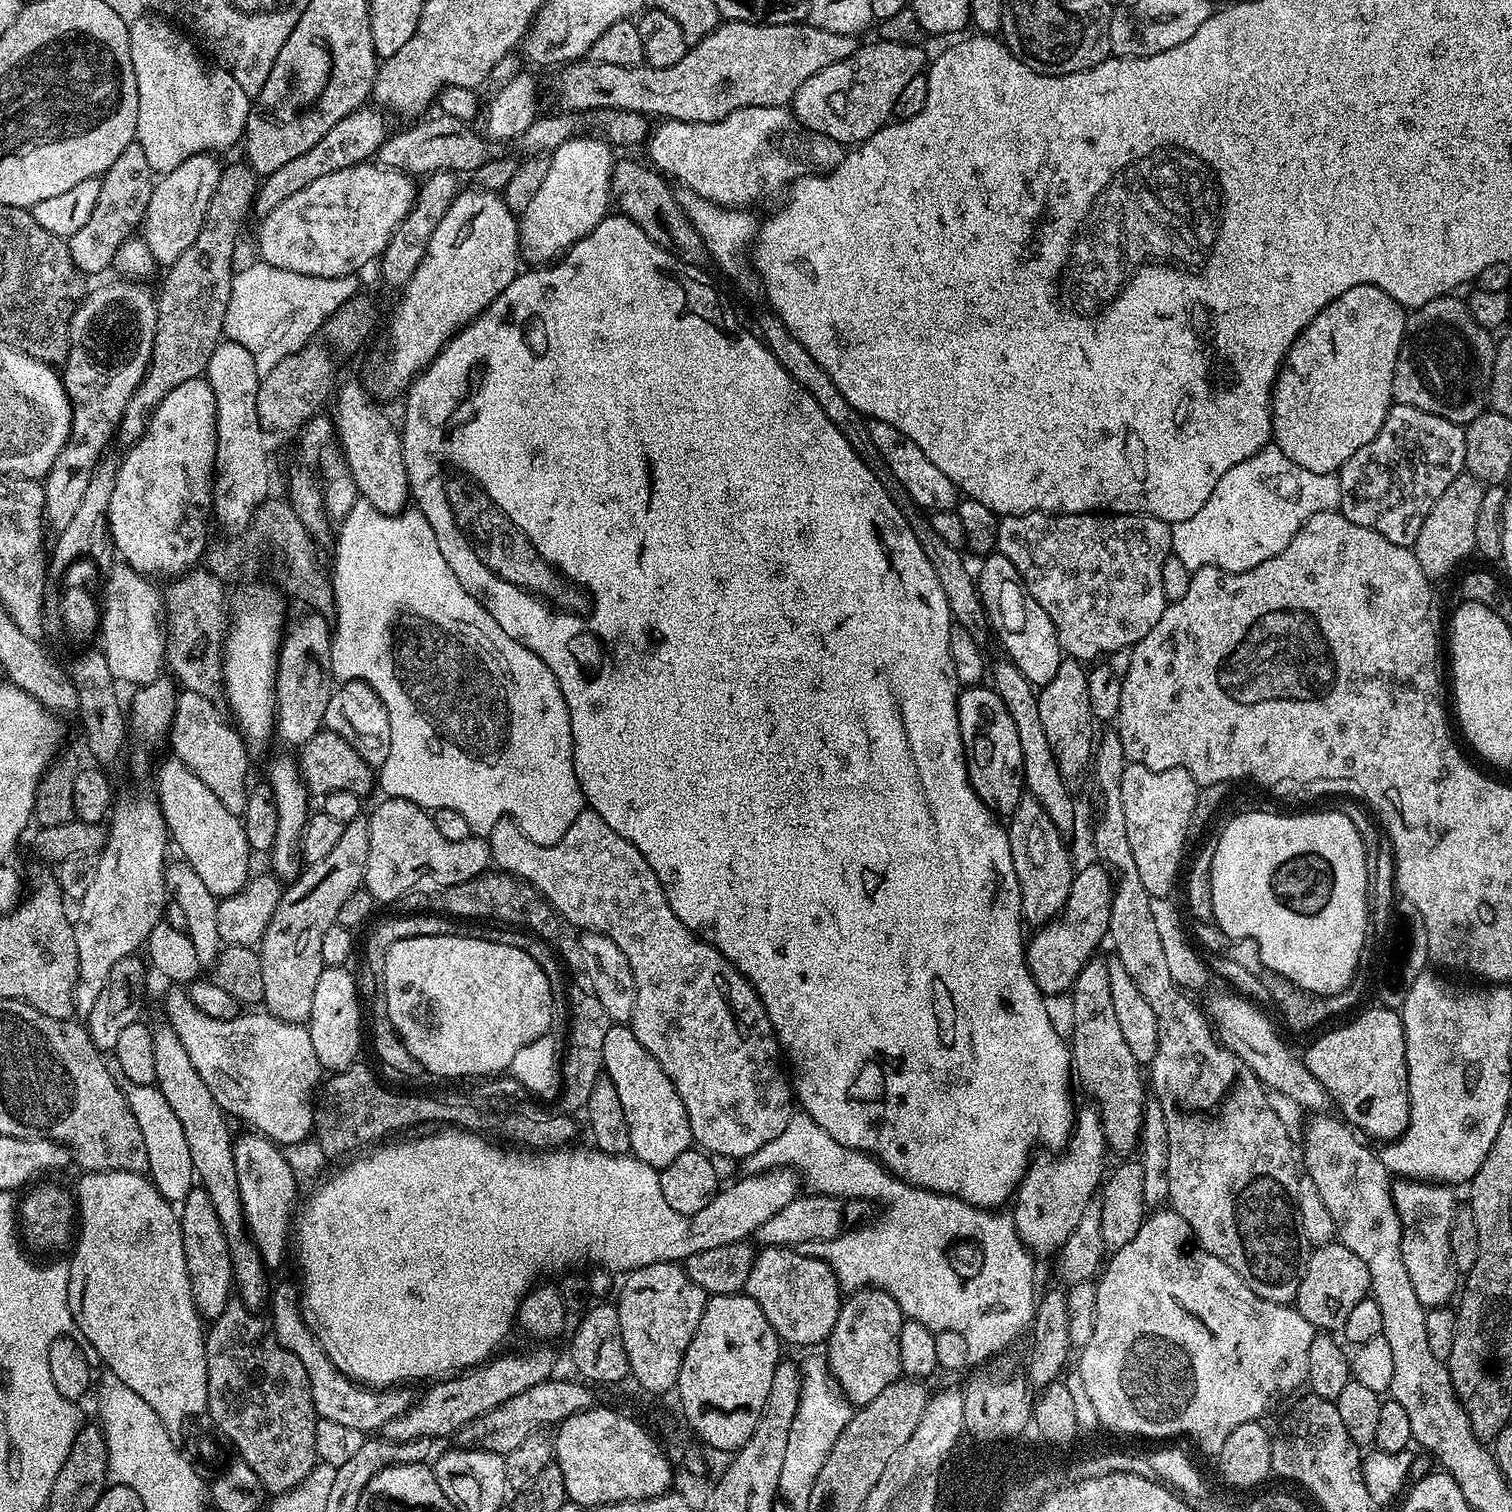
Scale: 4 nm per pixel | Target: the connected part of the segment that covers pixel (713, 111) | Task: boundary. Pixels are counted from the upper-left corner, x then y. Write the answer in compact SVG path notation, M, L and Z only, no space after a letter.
M724 20L720 22L712 32L706 34L704 38L696 44L689 47L688 52L680 59L674 62L674 66L666 66L665 68L649 68L647 66L606 66L606 62L598 62L597 64L590 59L584 58L574 60L571 64L565 64L559 69L560 72L553 82L552 88L556 91L556 100L561 109L565 112L575 112L577 114L595 114L601 110L617 108L618 110L630 110L637 112L649 118L663 118L664 120L681 120L687 124L709 124L710 122L718 122L722 118L726 118L734 110L739 108L753 108L754 106L762 106L763 108L779 108L787 105L798 90L798 86L802 86L802 82L806 82L806 78L814 78L814 74L818 74L818 70L826 70L826 66L834 66L834 62L842 62L842 58L850 58L853 56L858 47L858 40L855 36L847 36L846 34L830 34L830 30L818 30L813 24L801 22L798 24L751 24L750 22L742 22L741 20Z

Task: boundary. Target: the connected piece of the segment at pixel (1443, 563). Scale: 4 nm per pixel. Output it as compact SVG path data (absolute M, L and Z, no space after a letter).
M1461 474L1446 486L1442 498L1434 502L1430 514L1426 514L1426 522L1422 522L1422 530L1418 530L1418 538L1414 551L1418 558L1418 566L1428 575L1429 581L1437 582L1448 576L1468 555L1473 555L1474 526L1478 522L1478 510L1482 507L1485 485L1478 478Z

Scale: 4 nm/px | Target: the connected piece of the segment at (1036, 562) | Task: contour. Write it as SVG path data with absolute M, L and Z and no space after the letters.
M1027 512L1021 516L1003 517L998 526L998 538L996 539L996 552L1001 556L1010 558L1014 570L1018 570L1018 574L1024 580L1024 585L1028 587L1028 592L1036 599L1038 606L1042 606L1042 610L1046 610L1046 614L1056 631L1061 653L1065 657L1081 662L1092 662L1123 648L1131 649L1133 644L1137 644L1139 640L1146 638L1146 634L1150 634L1154 622L1158 622L1158 618L1162 618L1166 607L1164 591L1162 590L1162 562L1166 562L1171 551L1172 529L1168 523L1165 520L1143 514L1045 514Z

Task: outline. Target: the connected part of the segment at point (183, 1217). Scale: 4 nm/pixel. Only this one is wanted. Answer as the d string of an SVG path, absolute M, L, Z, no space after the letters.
M193 1186L186 1194L178 1212L178 1219L182 1250L186 1258L186 1274L190 1278L196 1312L205 1321L217 1320L233 1299L234 1281L226 1234L222 1234L222 1222L218 1222L218 1214L214 1214L214 1202L210 1202L210 1194L206 1194L204 1187Z

